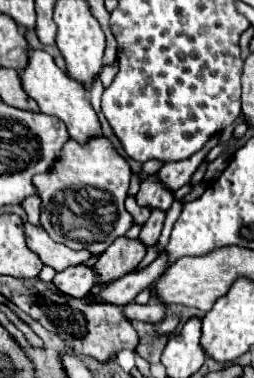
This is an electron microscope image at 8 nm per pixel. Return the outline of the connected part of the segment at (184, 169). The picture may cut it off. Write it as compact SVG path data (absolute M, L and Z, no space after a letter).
M214 136L214 140L210 140L200 152L196 152L196 154L194 154L192 158L188 158L188 160L164 164L164 166L156 172L158 180L162 180L162 184L166 184L166 188L170 188L172 192L176 192L176 190L182 188L184 184L188 184L188 182L190 182L190 176L192 176L194 170L202 164L202 160L204 160L204 156L208 154L208 150L218 144L218 138L220 138L220 136Z

